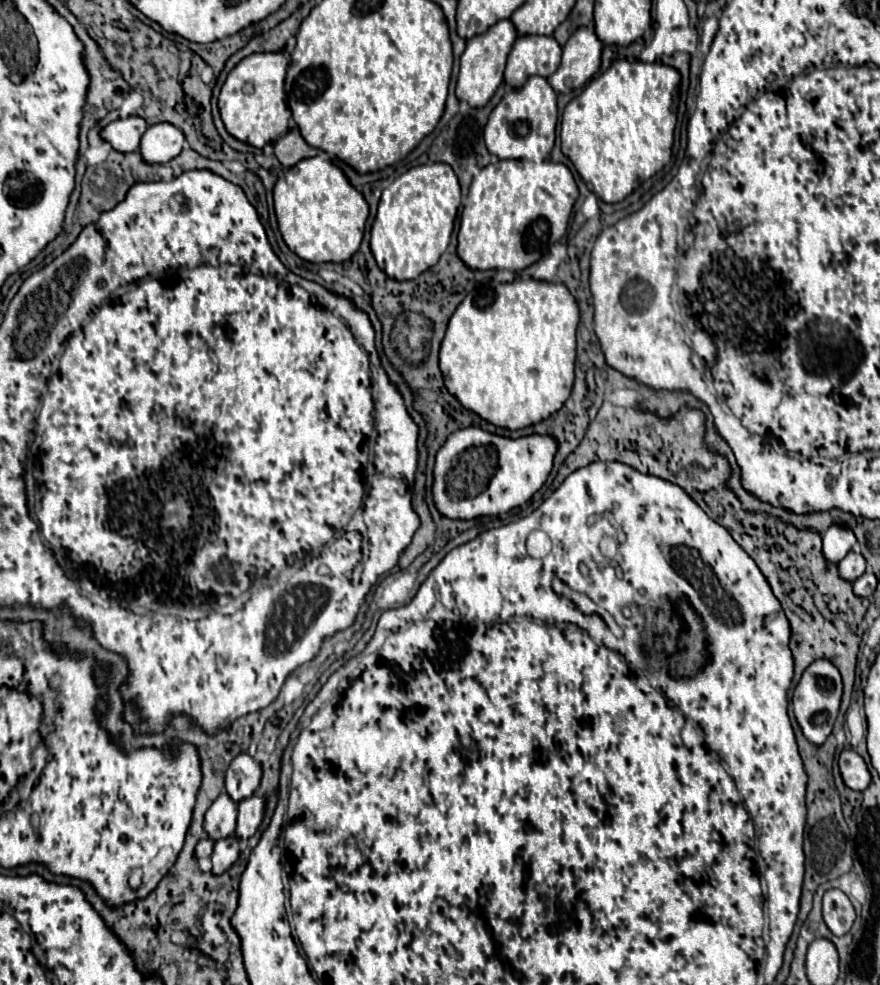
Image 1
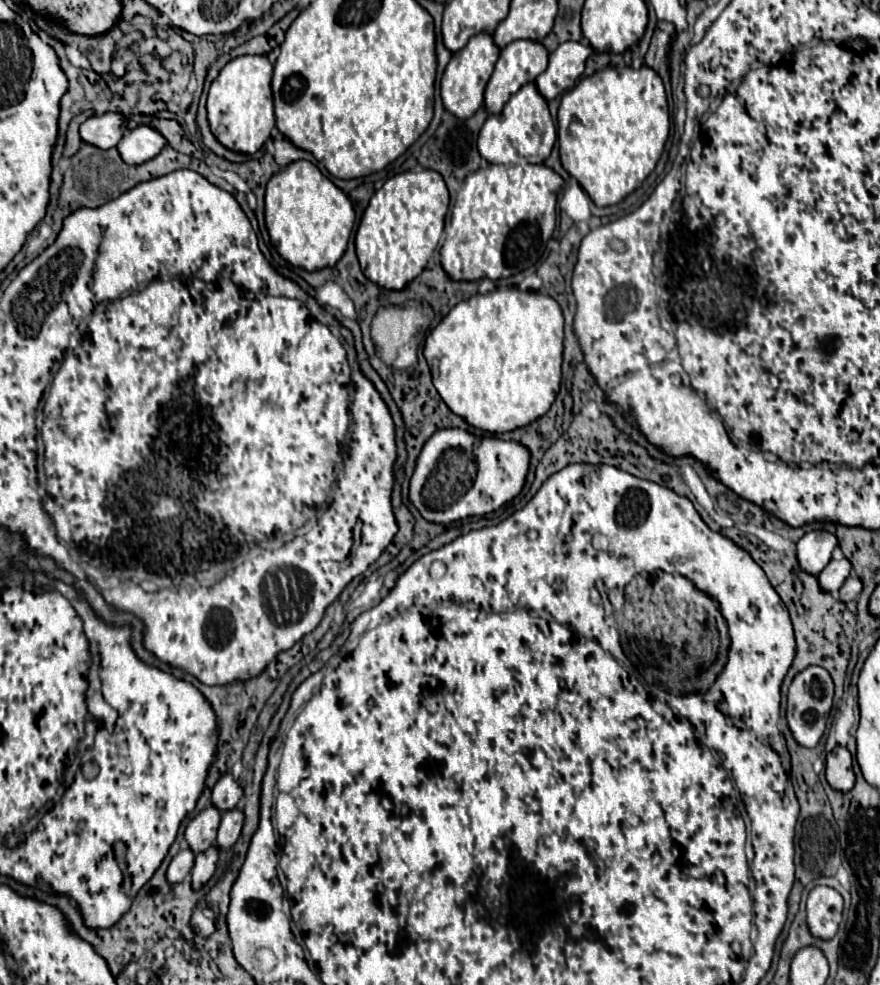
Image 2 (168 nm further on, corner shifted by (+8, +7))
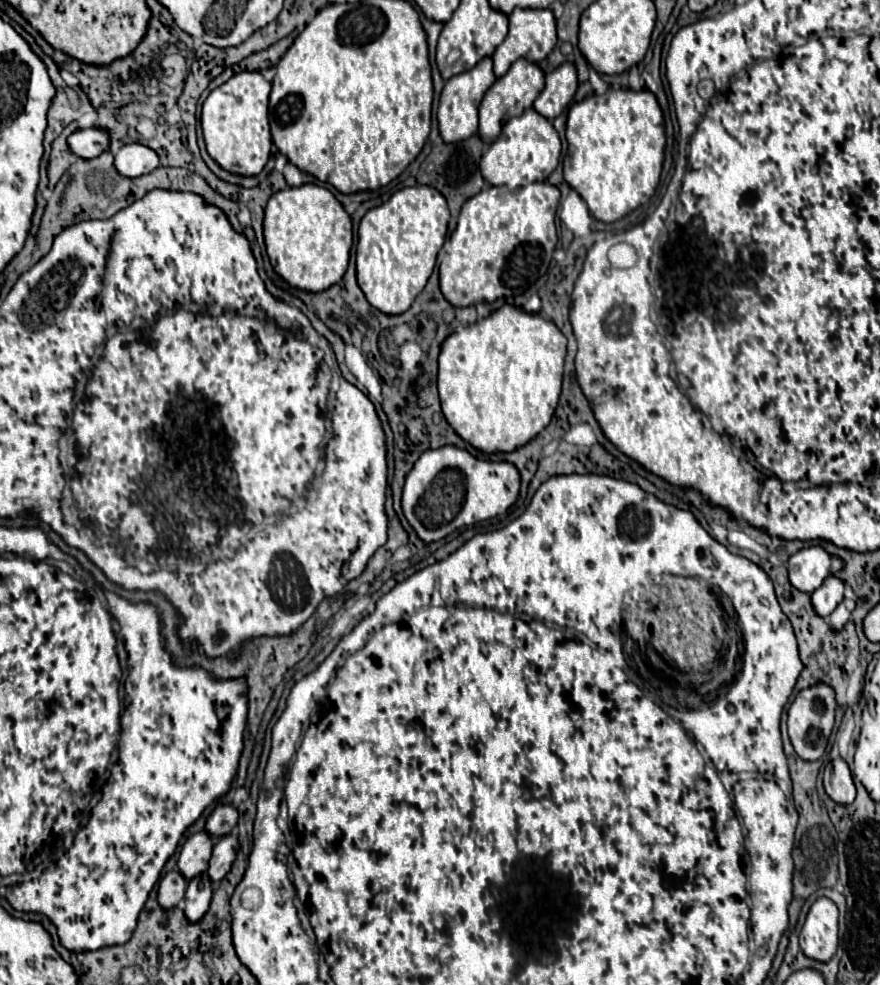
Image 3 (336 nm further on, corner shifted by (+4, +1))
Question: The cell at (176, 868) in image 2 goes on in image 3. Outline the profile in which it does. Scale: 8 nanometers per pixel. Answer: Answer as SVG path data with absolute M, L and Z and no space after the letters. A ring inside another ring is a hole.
M174 871L162 879L162 885L164 885L164 889L160 889L160 885L158 885L160 907L164 907L164 909L178 907L180 901L184 899L184 893L186 893L186 879L178 871Z

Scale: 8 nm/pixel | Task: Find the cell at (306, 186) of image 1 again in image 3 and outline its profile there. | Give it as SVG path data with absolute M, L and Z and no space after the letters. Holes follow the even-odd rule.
M320 185L286 187L270 197L264 215L264 239L270 265L288 285L318 293L338 283L348 267L352 221L336 197Z

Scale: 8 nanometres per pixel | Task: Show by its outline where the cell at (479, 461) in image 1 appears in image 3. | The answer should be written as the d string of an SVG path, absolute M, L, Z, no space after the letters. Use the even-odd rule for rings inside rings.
M446 445L424 451L406 475L402 491L402 511L410 527L424 543L440 541L462 525L486 521L504 513L518 497L520 475L512 463L482 461L468 451Z

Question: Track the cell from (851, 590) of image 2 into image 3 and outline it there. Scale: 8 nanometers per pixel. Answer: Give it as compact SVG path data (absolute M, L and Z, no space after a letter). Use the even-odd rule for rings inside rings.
M846 597L838 607L836 611L828 617L828 625L832 627L832 631L842 631L844 625L850 621L850 613L854 611L854 599Z

